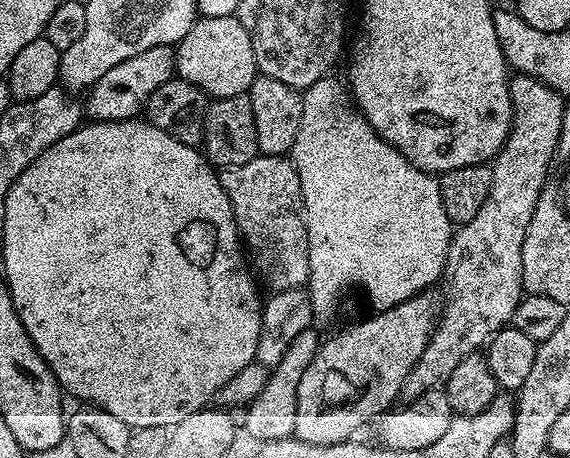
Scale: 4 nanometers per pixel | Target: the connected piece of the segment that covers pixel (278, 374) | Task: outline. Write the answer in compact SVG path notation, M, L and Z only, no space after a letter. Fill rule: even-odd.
M316 329L303 330L288 346L283 358L272 367L267 377L265 388L255 397L247 407L244 433L248 433L256 442L271 442L273 439L290 437L296 426L296 388L304 375L305 369L312 362L313 356L319 350L321 338L318 338Z

